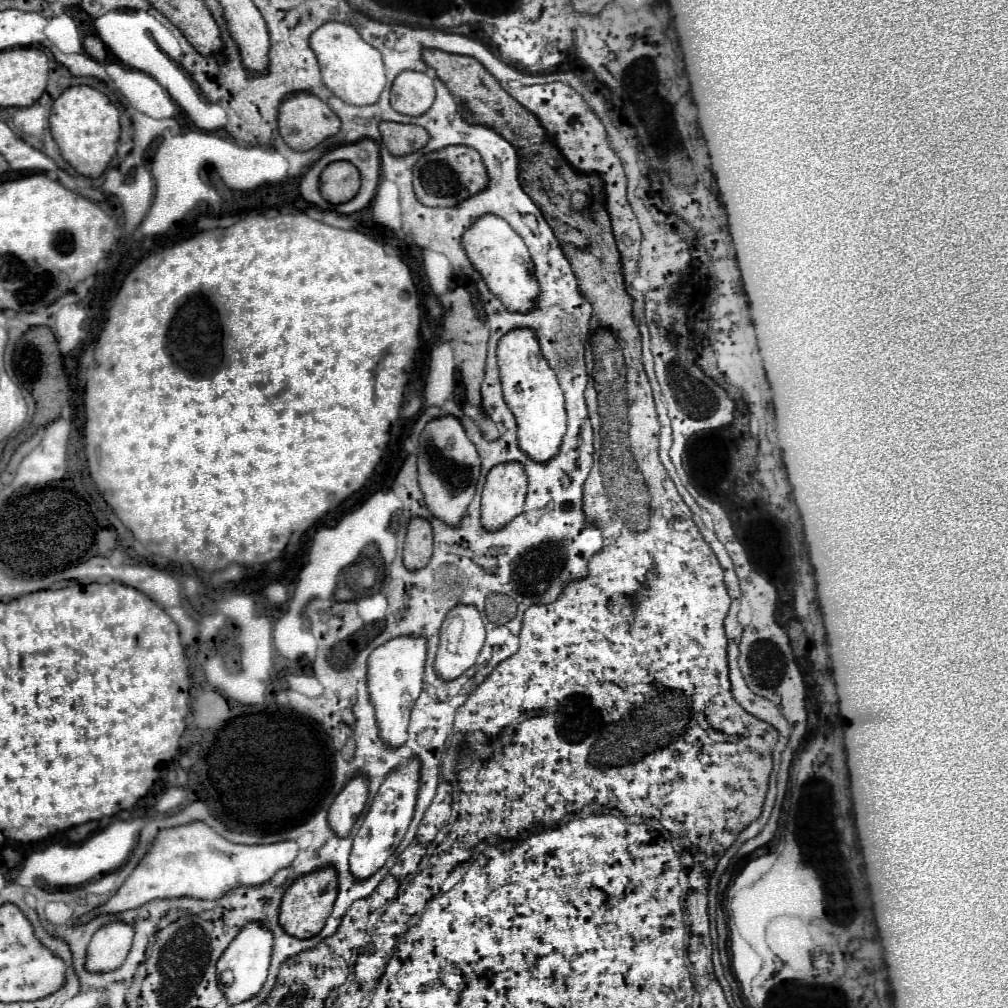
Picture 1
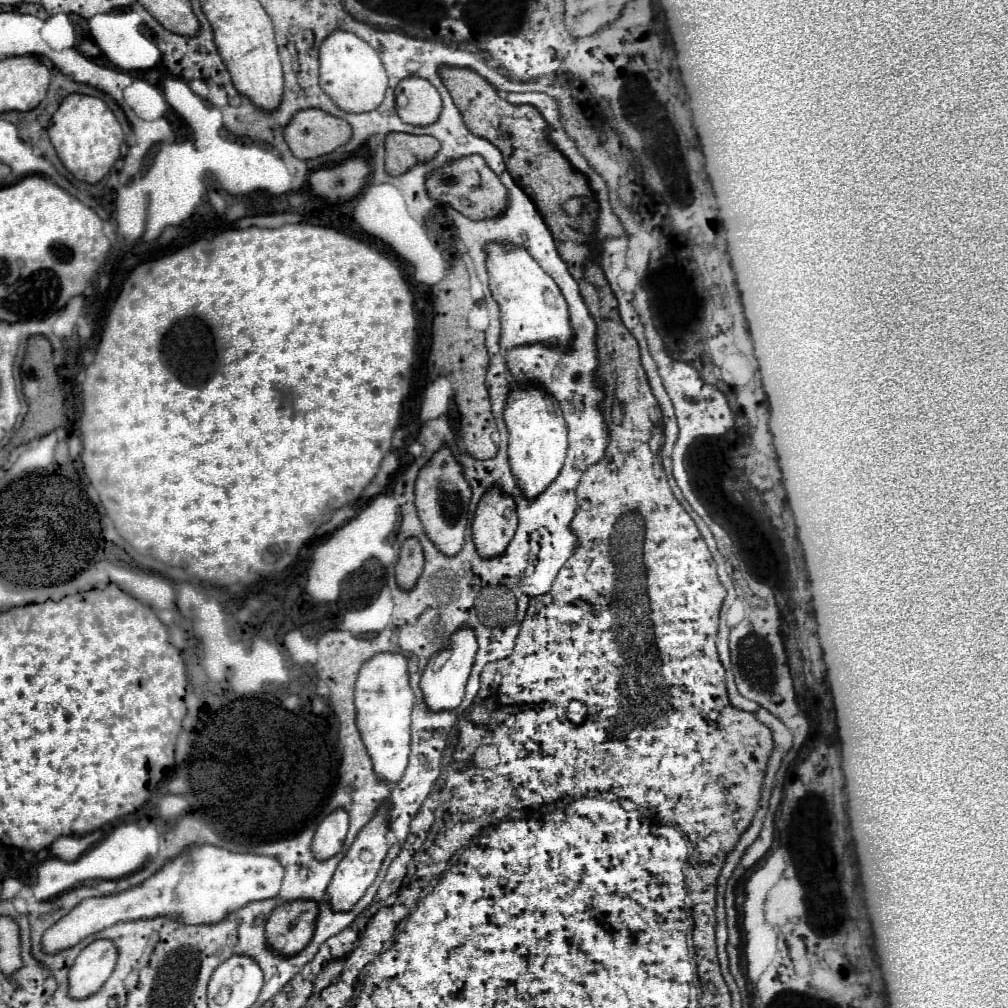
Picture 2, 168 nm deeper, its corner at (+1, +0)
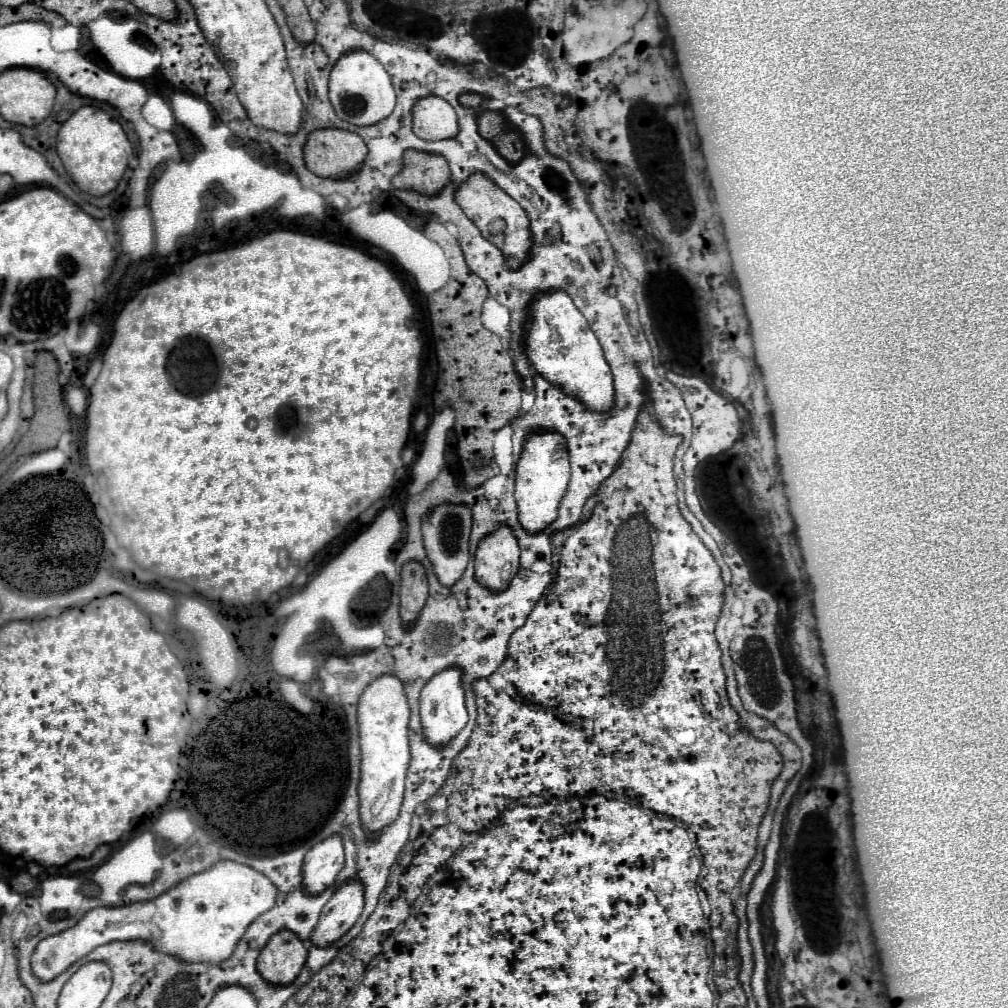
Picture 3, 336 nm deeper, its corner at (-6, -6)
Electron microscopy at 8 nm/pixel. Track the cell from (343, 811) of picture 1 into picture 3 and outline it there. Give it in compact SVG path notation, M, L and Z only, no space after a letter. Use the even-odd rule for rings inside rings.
M331 835L313 845L303 863L303 885L309 893L321 893L331 887L343 869L343 839Z

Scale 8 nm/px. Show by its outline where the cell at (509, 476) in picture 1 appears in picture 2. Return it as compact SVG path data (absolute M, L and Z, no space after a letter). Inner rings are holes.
M490 489L474 515L472 541L482 559L498 557L506 551L518 525L516 503L512 497L502 497L500 489Z

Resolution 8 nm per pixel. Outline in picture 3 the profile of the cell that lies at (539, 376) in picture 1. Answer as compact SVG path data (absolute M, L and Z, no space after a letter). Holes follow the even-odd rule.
M531 431L525 437L523 451L515 467L515 499L519 507L519 521L525 527L525 531L537 533L557 517L557 507L561 497L565 495L569 473L569 451L567 439L563 439L563 435L559 435L557 431Z

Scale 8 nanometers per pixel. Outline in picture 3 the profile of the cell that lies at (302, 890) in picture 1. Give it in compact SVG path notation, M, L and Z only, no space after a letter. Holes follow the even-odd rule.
M279 931L275 933L267 945L263 947L257 969L265 981L275 985L293 983L307 961L307 947L293 931Z

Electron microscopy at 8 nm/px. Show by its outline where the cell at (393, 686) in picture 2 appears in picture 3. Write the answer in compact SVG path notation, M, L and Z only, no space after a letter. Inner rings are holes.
M381 675L367 685L359 697L357 721L359 721L359 743L361 743L361 821L373 837L379 829L393 823L399 815L399 807L405 791L407 763L411 761L409 751L409 703L403 681L395 675Z

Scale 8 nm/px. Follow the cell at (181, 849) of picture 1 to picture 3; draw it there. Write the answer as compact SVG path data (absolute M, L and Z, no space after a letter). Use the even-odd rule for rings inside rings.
M219 861L209 869L183 879L153 901L91 909L77 925L45 937L37 945L31 957L33 973L41 981L51 981L95 947L125 939L143 939L159 951L177 955L189 963L217 963L233 953L237 941L243 937L253 919L269 911L275 905L275 899L275 883L271 883L267 875L237 861Z

